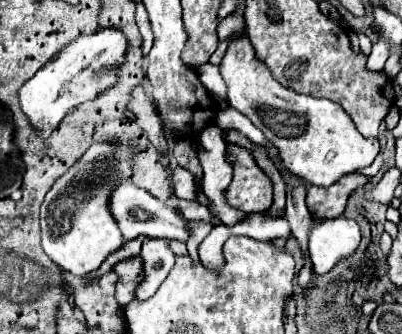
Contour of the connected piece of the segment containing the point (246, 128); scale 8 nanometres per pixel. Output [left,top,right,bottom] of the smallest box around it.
[213,105,273,146]

